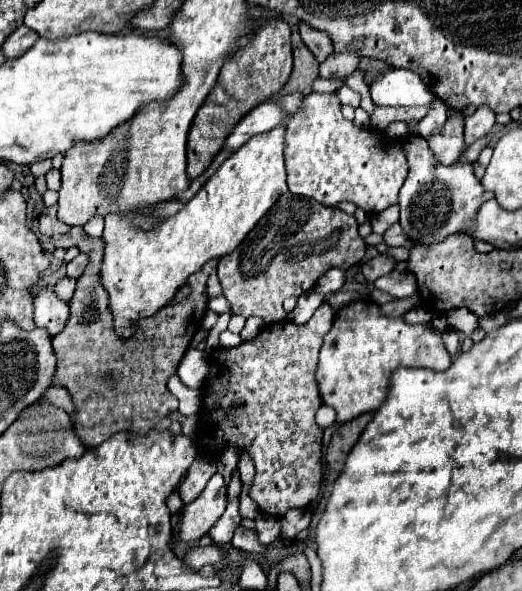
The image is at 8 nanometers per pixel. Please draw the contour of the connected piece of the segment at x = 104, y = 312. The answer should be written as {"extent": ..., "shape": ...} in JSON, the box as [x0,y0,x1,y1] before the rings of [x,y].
{"extent":[52,227,218,447],"shape":[[[72,227],[66,233],[66,243],[78,245],[90,255],[90,263],[76,281],[76,291],[70,299],[70,317],[66,327],[52,337],[54,355],[58,359],[52,385],[68,389],[74,401],[72,429],[86,447],[96,447],[106,437],[118,431],[146,433],[162,417],[178,409],[178,399],[168,391],[166,381],[176,373],[180,359],[188,351],[204,313],[208,309],[206,281],[216,269],[218,259],[210,259],[200,271],[188,277],[192,293],[178,305],[160,309],[154,317],[138,321],[134,337],[118,337],[110,311],[110,299],[102,289],[100,267],[104,259],[104,239],[88,237],[82,227]]]}

